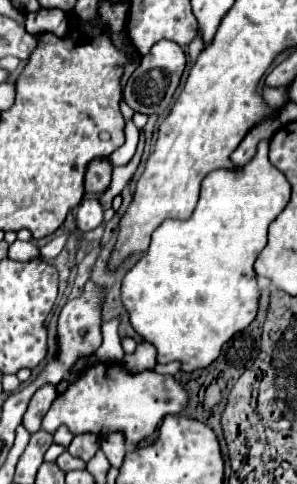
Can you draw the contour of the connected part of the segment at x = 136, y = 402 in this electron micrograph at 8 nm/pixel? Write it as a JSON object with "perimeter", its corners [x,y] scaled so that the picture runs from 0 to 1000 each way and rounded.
{"perimeter":[[[330,748],[296,756],[296,764],[269,773],[263,789],[236,793],[229,806],[175,831],[141,868],[141,884],[182,897],[202,876],[222,876],[249,901],[283,893],[330,901],[411,893],[424,901],[424,917],[451,926],[471,909],[525,893],[559,855],[606,855],[626,831],[626,806],[579,777],[545,777],[512,764],[438,773],[404,752]]]}

